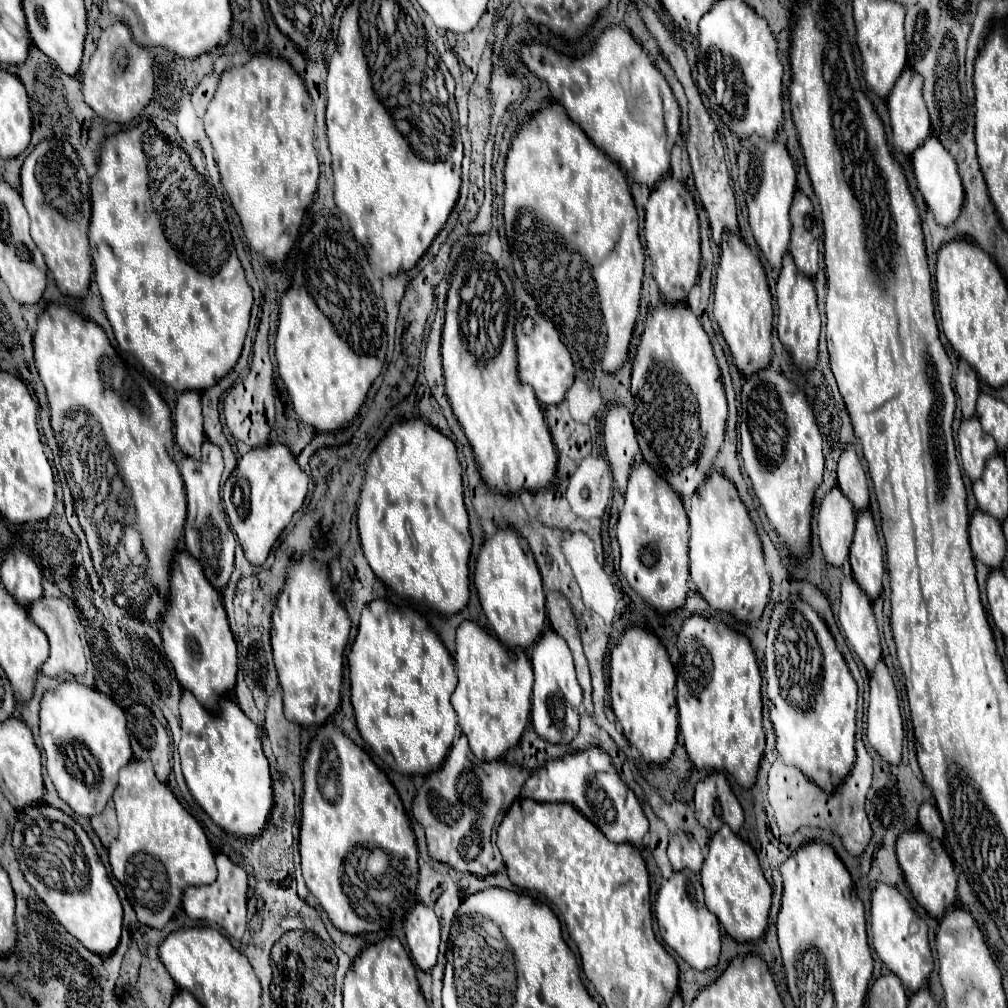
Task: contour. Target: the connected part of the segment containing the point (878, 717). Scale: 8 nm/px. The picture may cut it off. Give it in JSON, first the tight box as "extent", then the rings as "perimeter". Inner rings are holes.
{"extent":[867,660,903,764],"perimeter":[[[879,660],[873,676],[871,676],[871,696],[869,696],[869,710],[867,710],[867,740],[869,744],[881,754],[883,760],[889,764],[901,762],[901,748],[903,748],[903,718],[899,708],[899,696],[893,682],[893,676],[883,660]]]}

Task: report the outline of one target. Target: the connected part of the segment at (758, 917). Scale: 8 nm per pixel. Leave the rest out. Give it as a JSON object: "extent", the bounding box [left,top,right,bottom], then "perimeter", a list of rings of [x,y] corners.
{"extent":[701,826,771,942],"perimeter":[[[721,826],[721,830],[711,836],[709,852],[701,868],[701,884],[705,890],[707,908],[719,918],[719,922],[735,940],[755,942],[765,934],[771,906],[771,886],[761,872],[751,844],[741,840],[727,826]]]}

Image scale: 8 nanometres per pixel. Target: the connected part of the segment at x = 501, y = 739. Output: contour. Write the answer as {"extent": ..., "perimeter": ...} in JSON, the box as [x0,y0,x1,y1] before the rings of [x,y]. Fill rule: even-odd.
{"extent":[453,622,533,760],"perimeter":[[[463,622],[457,628],[457,652],[455,666],[459,684],[453,692],[453,708],[457,712],[459,726],[469,738],[469,746],[479,760],[499,760],[509,748],[513,748],[529,722],[531,712],[531,688],[533,672],[525,650],[515,648],[515,658],[499,642],[475,622]]]}

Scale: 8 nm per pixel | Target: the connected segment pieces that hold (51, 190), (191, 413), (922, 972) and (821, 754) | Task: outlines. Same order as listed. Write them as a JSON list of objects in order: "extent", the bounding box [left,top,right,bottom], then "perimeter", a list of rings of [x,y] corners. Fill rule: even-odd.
[{"extent":[21,140,91,296],"perimeter":[[[41,140],[35,150],[25,158],[21,168],[21,198],[31,218],[31,236],[37,248],[43,252],[47,268],[53,272],[57,286],[69,296],[85,296],[91,282],[91,256],[89,256],[89,240],[87,228],[91,220],[91,200],[87,186],[87,172],[81,166],[81,160],[75,148],[69,142],[61,140]]]},{"extent":[175,392,205,458],"perimeter":[[[181,392],[175,406],[175,442],[193,458],[199,458],[201,444],[205,440],[203,418],[201,418],[201,396],[199,392]]]},{"extent":[871,882,933,992],"perimeter":[[[881,882],[871,894],[871,930],[873,930],[875,952],[883,960],[883,964],[895,976],[899,976],[899,980],[907,990],[911,992],[919,990],[933,970],[927,924],[925,920],[919,918],[919,914],[915,914],[907,898],[891,884]]]},{"extent":[767,598,857,792],"perimeter":[[[791,598],[775,604],[767,630],[767,698],[769,714],[777,734],[777,750],[785,764],[793,764],[817,786],[833,792],[849,774],[855,762],[855,712],[857,712],[857,682],[853,680],[843,654],[837,650],[825,620],[801,598]]]}]

